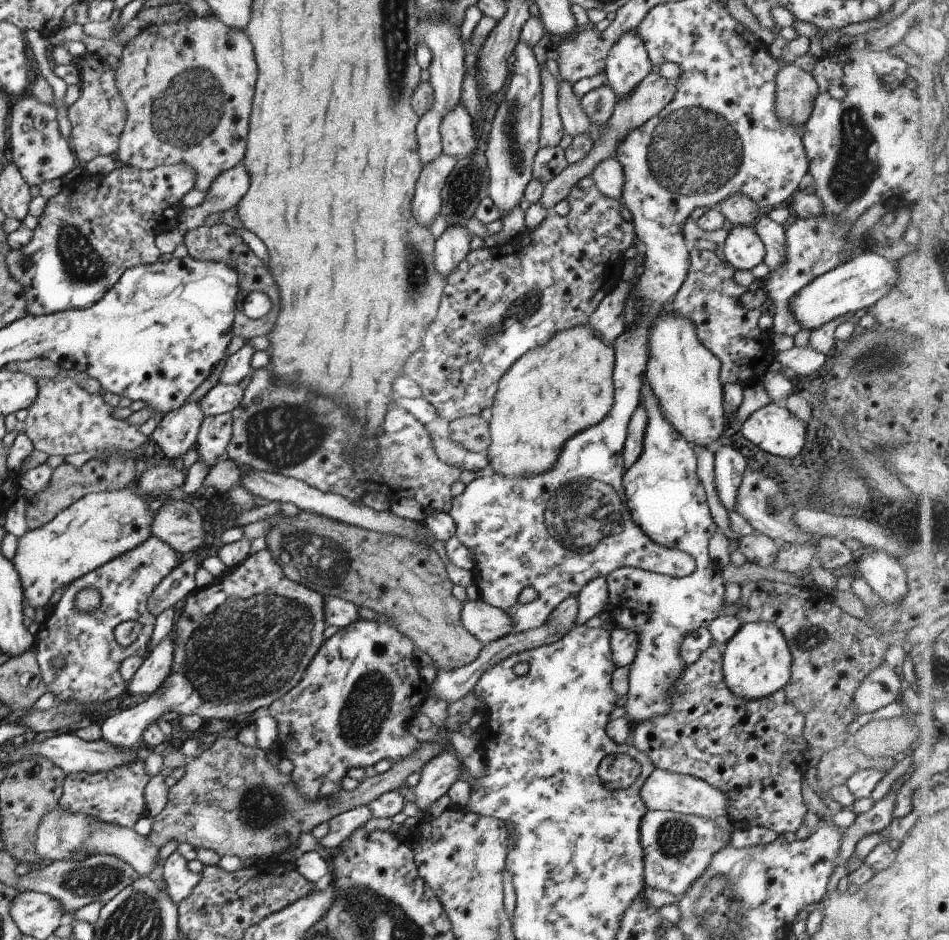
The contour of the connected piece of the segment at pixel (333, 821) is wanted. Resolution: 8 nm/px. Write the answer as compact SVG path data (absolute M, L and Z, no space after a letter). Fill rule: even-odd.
M358 806L350 811L345 811L340 815L335 815L328 820L328 834L317 840L319 846L323 848L335 848L353 832L354 828L362 826L372 817L370 808Z

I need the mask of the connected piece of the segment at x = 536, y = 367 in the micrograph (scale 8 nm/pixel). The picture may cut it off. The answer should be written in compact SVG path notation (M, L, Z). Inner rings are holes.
M575 325L554 333L545 344L517 358L501 376L490 406L488 422L490 443L485 451L490 472L506 477L524 477L527 473L552 469L564 442L575 433L597 424L609 412L613 404L614 350L611 344L595 336L592 329L585 326Z

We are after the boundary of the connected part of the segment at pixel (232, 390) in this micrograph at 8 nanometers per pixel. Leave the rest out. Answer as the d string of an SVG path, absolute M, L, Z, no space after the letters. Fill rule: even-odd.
M217 383L198 400L205 417L229 413L241 400L242 390L237 385Z

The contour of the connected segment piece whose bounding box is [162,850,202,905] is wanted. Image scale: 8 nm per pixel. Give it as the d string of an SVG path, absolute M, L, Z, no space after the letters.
M175 850L162 866L165 892L176 905L191 894L193 887L201 880L202 876L202 871L193 873L186 868L185 864L186 860Z

